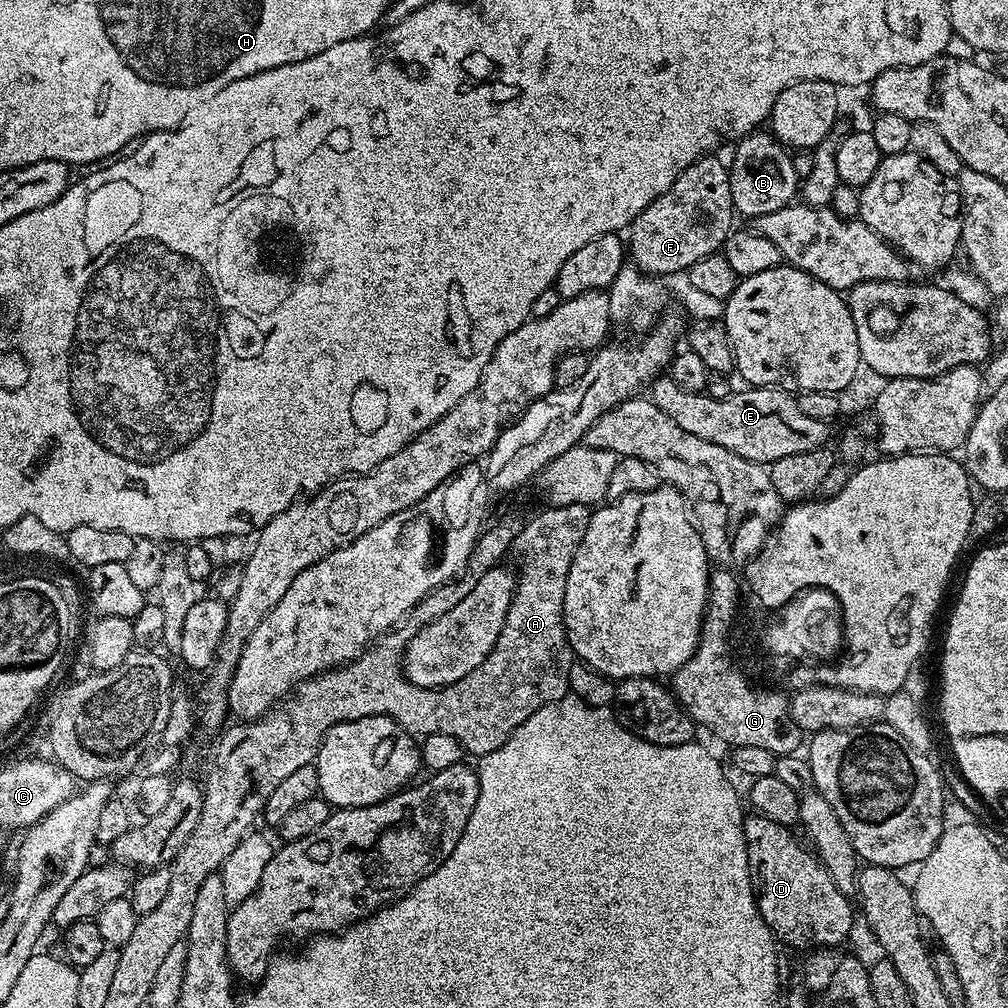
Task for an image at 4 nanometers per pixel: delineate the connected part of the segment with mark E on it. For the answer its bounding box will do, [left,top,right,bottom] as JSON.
[650,374,830,466]

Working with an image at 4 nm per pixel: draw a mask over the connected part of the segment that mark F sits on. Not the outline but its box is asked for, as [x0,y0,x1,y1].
[626,154,734,278]

